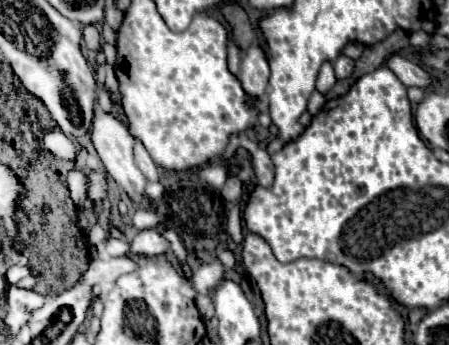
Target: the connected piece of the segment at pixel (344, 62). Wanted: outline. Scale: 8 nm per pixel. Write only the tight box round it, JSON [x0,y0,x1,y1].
[333,54,353,78]

